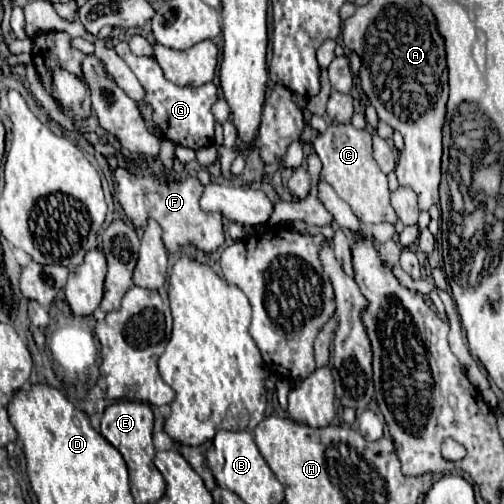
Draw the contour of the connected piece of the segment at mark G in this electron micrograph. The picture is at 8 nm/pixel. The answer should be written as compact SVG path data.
M128 42L114 44L116 54L130 66L144 88L144 102L152 108L152 122L158 126L162 140L172 140L178 146L186 146L198 150L202 146L210 146L214 142L214 116L210 112L212 104L216 102L216 86L212 82L202 84L198 88L192 86L176 86L168 82L158 66L158 62L150 56L136 56L130 52Z

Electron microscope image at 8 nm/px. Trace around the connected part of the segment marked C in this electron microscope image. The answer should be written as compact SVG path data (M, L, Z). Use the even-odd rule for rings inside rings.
M330 124L324 134L312 142L316 154L322 160L320 180L328 182L336 194L350 204L354 214L360 218L362 224L378 224L390 222L396 224L398 216L390 206L390 192L386 174L378 168L376 160L372 158L372 136L366 130L356 130L352 124Z

